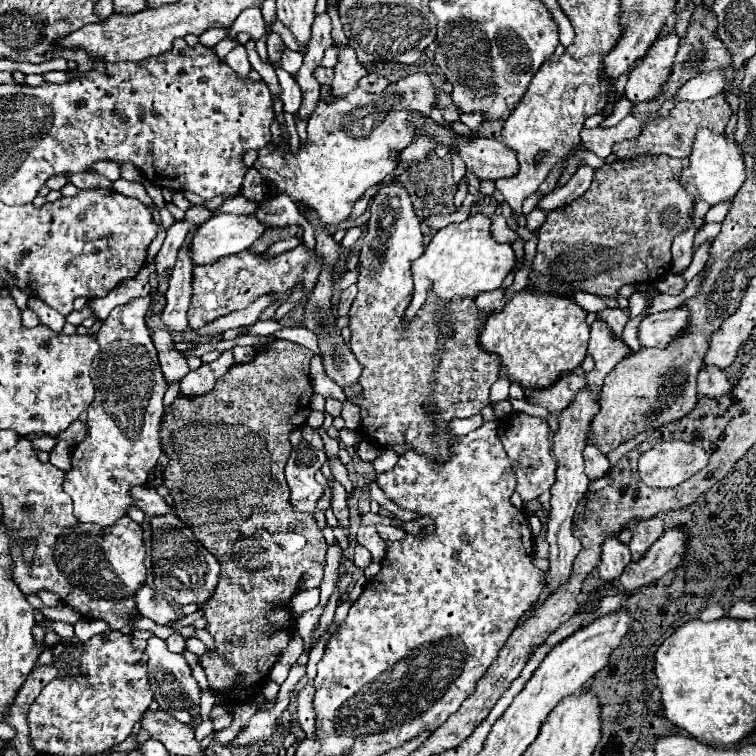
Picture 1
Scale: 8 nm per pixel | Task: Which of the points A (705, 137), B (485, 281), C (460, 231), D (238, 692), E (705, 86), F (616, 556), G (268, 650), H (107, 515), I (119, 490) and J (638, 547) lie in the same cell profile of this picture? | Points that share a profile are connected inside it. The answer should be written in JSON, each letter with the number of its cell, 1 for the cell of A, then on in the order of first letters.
{"A":1,"B":2,"C":2,"D":3,"E":4,"F":5,"G":3,"H":6,"I":6,"J":7}

